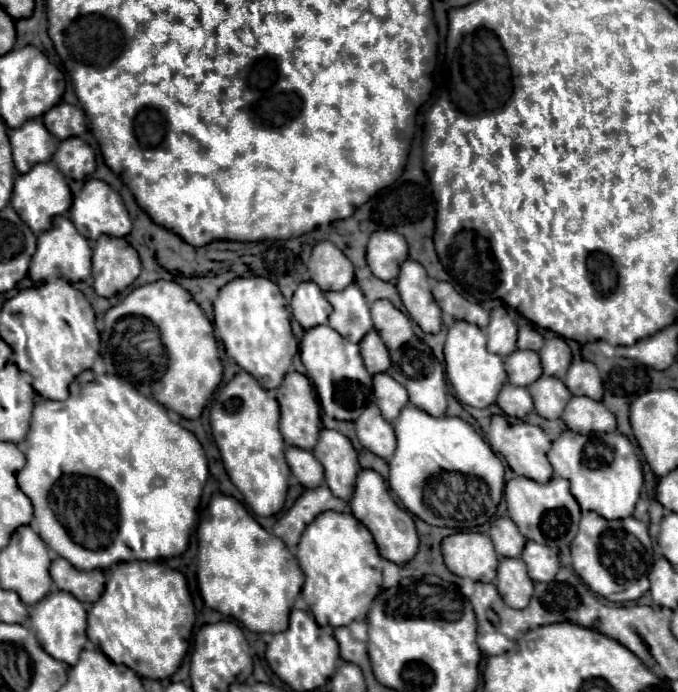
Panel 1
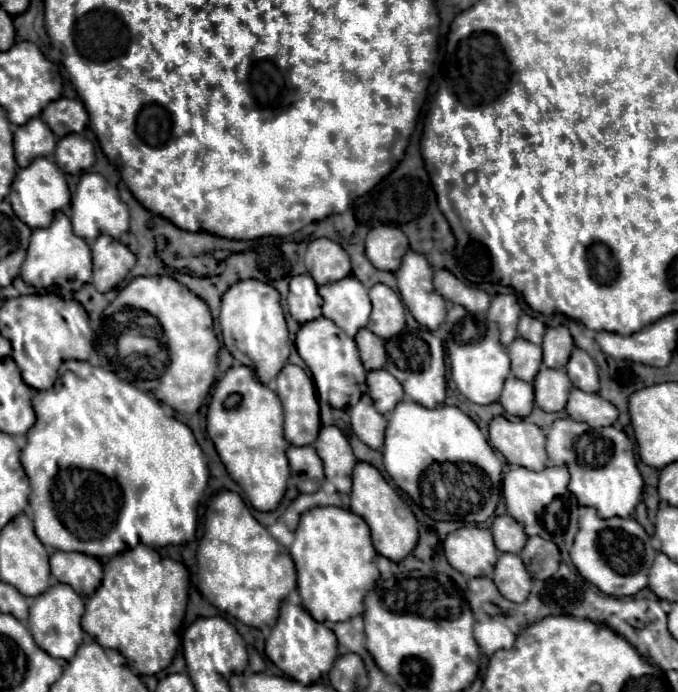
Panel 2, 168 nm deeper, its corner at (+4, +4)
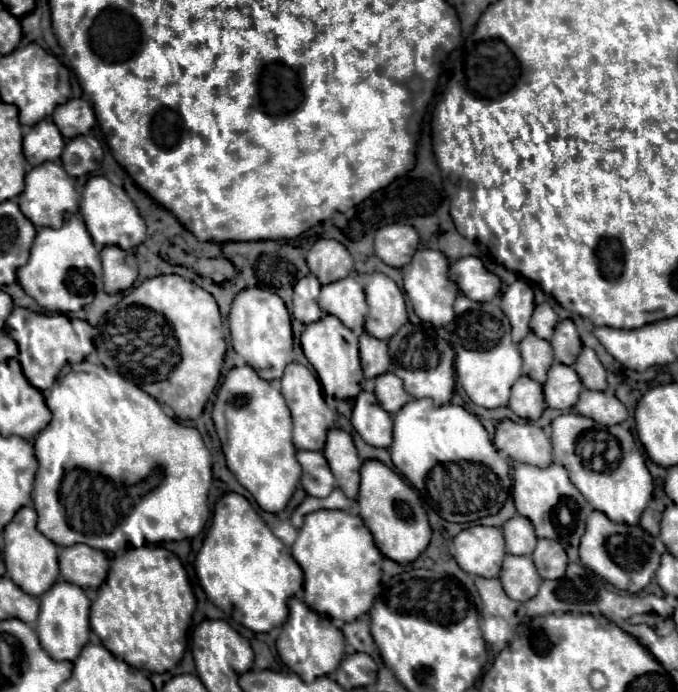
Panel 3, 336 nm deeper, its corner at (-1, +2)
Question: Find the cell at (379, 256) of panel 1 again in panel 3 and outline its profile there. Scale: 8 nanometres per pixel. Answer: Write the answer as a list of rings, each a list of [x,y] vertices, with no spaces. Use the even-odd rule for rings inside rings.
[[[387,224],[377,230],[375,236],[375,252],[377,256],[395,268],[403,268],[409,264],[413,252],[419,246],[417,230],[409,224]]]

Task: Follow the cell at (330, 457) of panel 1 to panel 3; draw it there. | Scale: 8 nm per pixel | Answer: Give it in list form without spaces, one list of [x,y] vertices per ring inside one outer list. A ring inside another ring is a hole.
[[[339,428],[329,430],[323,454],[337,480],[337,486],[349,498],[355,500],[359,494],[359,470],[361,470],[363,460],[359,458],[355,450],[353,438],[345,430],[339,430]]]

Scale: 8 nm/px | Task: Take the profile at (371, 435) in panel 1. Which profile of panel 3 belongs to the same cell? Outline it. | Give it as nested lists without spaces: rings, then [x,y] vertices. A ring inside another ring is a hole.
[[[361,392],[355,398],[351,424],[357,434],[371,446],[389,448],[393,442],[393,420],[389,412],[377,404],[373,392]]]

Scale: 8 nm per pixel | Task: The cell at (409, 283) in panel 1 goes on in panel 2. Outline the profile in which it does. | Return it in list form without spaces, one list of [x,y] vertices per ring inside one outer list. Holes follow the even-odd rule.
[[[408,250],[400,270],[396,270],[398,290],[418,324],[428,330],[438,330],[446,318],[446,300],[432,294],[432,270],[424,256]]]

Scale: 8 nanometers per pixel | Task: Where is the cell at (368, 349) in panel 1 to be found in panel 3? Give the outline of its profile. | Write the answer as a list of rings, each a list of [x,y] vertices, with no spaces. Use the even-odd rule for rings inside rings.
[[[363,332],[359,336],[359,356],[361,356],[361,368],[365,378],[375,378],[389,370],[391,358],[385,340],[373,338],[367,332]]]

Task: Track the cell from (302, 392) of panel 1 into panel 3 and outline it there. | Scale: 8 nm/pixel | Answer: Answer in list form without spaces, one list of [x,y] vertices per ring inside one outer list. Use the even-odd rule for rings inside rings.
[[[289,364],[281,378],[281,392],[287,400],[287,406],[293,416],[293,444],[297,450],[323,450],[325,436],[327,436],[327,420],[325,420],[325,397],[321,392],[319,380],[313,372],[303,364]]]

